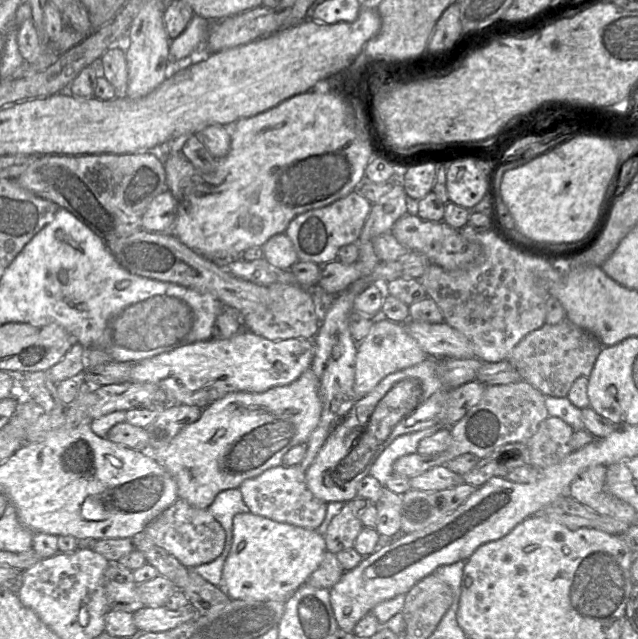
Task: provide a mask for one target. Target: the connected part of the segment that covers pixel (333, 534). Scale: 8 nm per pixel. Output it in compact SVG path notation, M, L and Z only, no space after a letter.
M345 503L340 512L331 520L324 535L326 550L337 554L352 548L363 525L349 503Z

